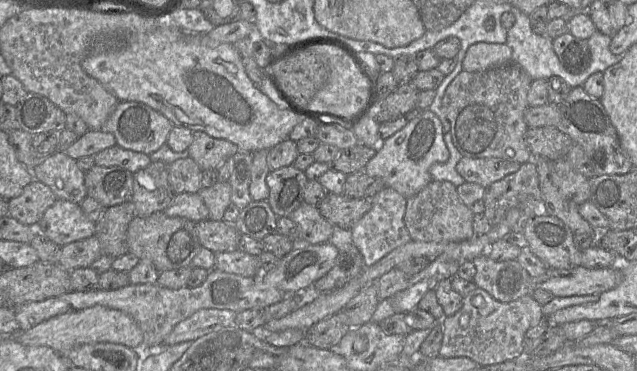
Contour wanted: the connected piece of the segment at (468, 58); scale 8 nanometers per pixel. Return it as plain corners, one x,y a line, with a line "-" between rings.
475,43
471,45
463,59
466,72
484,72
513,63
513,53
506,44

